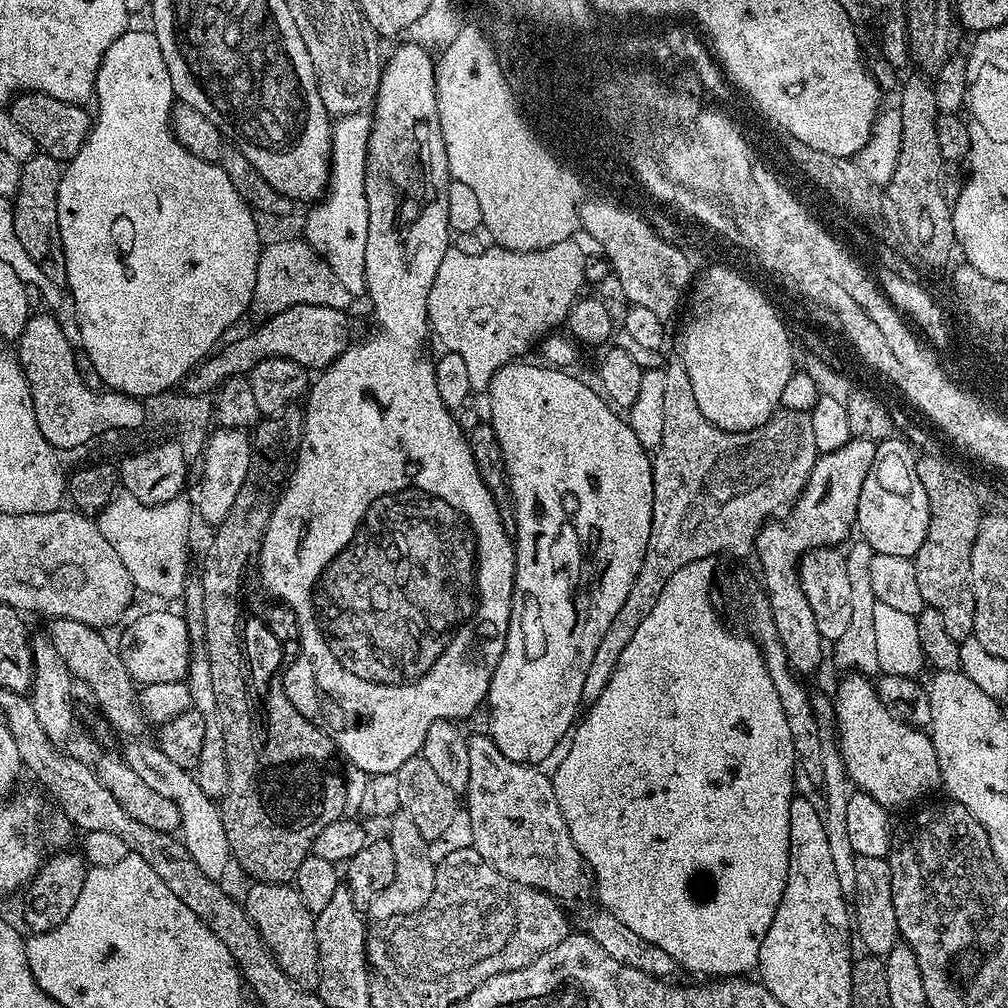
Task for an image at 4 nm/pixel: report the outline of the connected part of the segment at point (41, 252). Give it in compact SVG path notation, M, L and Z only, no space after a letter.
M37 151L29 160L23 161L20 170L20 185L14 197L12 213L14 214L14 234L18 234L18 242L22 242L34 266L38 266L38 270L42 270L42 274L46 274L46 278L50 278L54 286L63 289L68 283L68 275L66 274L66 254L62 246L62 234L58 230L58 186L61 171L61 161L41 151Z

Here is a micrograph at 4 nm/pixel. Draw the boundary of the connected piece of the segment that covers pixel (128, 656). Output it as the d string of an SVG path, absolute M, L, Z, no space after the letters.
M179 611L144 612L124 628L118 640L118 651L126 670L130 670L137 685L158 682L181 682L185 679L192 656L192 640L187 622Z

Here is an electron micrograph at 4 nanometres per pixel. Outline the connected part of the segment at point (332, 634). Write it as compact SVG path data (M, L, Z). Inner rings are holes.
M401 43L400 48L396 48L383 61L383 70L380 74L380 85L376 91L376 103L374 111L371 113L372 133L368 139L368 161L366 162L366 206L368 207L368 229L366 230L366 286L368 287L367 299L372 299L372 316L376 319L376 329L369 334L365 340L357 339L348 345L348 349L343 352L332 364L319 373L320 376L311 381L310 387L306 393L308 405L303 405L304 414L304 433L300 443L300 451L296 454L296 462L292 465L292 471L281 491L279 500L276 501L274 510L270 514L270 526L266 526L264 541L260 547L262 558L262 568L260 572L261 585L265 585L281 600L284 604L292 607L292 612L296 615L296 620L300 623L300 657L287 665L282 679L285 686L285 694L289 696L290 702L299 710L305 718L311 720L322 731L332 739L335 747L342 753L343 759L348 764L360 767L371 775L382 775L387 772L396 773L402 762L408 758L414 758L421 755L424 743L426 742L426 730L434 722L439 720L463 721L463 716L468 716L476 707L483 705L488 698L488 687L490 678L502 658L502 650L506 642L506 634L510 626L510 610L512 609L512 595L514 594L514 574L516 573L516 546L509 529L502 526L502 518L498 518L498 506L494 506L494 498L490 490L486 490L486 482L482 482L482 474L478 474L478 466L474 466L474 454L468 445L468 437L465 429L460 429L460 424L455 420L453 409L442 402L441 396L438 395L438 378L436 377L436 365L430 359L424 357L424 339L430 336L429 319L427 312L428 291L431 283L434 282L434 276L438 266L442 263L443 255L446 254L450 247L450 229L447 218L447 188L450 181L448 175L448 159L446 158L446 146L442 142L442 130L440 129L440 119L438 118L438 102L436 101L436 77L438 75L437 65L434 63L431 51L427 47L417 43Z

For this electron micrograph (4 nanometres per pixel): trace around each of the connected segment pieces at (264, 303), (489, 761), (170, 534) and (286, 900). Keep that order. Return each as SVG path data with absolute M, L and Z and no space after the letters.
M302 238L276 240L261 249L258 260L258 274L255 275L251 313L267 318L292 305L322 305L331 309L347 311L354 298L346 286L335 277L325 259Z
M491 735L484 736L468 736L468 749L470 750L470 778L468 779L468 791L466 793L466 809L470 814L470 823L473 827L473 844L478 854L482 854L482 858L486 858L486 862L490 862L490 866L494 866L494 870L498 870L506 878L510 878L519 884L525 884L531 888L536 888L539 892L546 892L549 896L553 896L557 902L565 902L564 900L584 900L590 896L590 872L584 863L582 854L574 846L574 842L570 838L570 830L566 826L566 822L562 818L562 810L558 806L558 798L554 794L554 786L552 785L549 773L546 771L539 772L539 767L530 764L519 764L510 758L506 758L506 754L502 754L502 750L498 750L498 746L492 741Z
M120 490L95 517L100 533L114 546L119 561L126 566L133 587L158 598L179 599L188 575L188 535L192 532L194 504L177 498L165 504L143 504L134 494Z
M256 882L251 886L248 897L242 900L242 907L264 939L265 946L294 984L307 990L315 989L320 982L320 959L313 912L302 906L302 898L291 883Z

